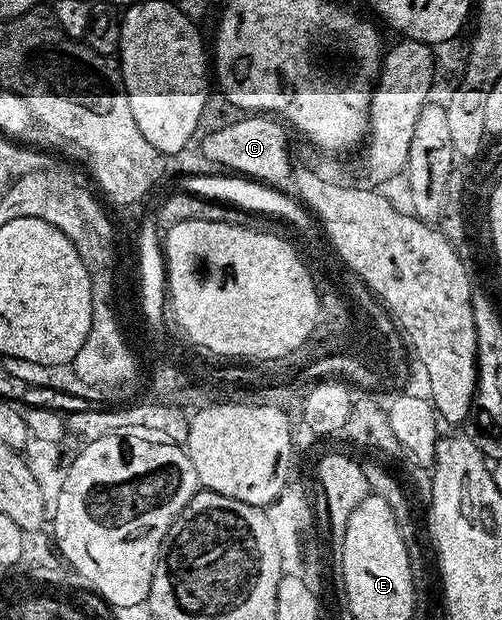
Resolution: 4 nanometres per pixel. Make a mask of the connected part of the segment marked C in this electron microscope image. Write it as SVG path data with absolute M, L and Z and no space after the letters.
M250 113L245 117L235 118L232 123L225 123L220 129L206 131L202 139L202 151L214 163L219 163L219 168L230 173L237 173L239 176L247 176L253 180L259 180L265 184L282 185L282 182L289 180L292 175L290 167L290 143L286 140L286 131L278 123L277 118L266 113Z

